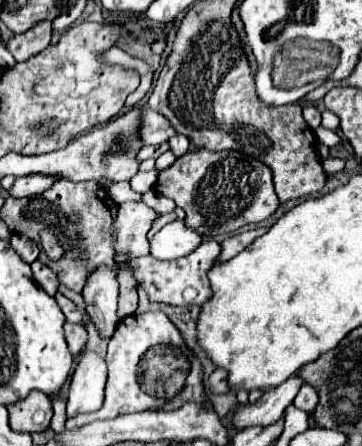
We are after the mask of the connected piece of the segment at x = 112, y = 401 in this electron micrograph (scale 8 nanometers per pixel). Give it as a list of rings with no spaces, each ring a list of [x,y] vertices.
[[[146,312],[146,314],[138,314],[138,316],[128,316],[124,320],[120,320],[110,344],[108,344],[108,354],[106,354],[106,364],[108,364],[108,384],[106,384],[106,400],[104,406],[92,414],[80,414],[74,416],[66,422],[66,426],[70,430],[78,430],[94,420],[108,420],[108,418],[116,418],[120,414],[134,414],[134,412],[146,412],[146,410],[176,410],[180,408],[184,402],[204,402],[206,400],[206,390],[204,390],[204,382],[202,382],[202,362],[188,352],[190,356],[190,364],[192,370],[186,378],[184,388],[174,396],[174,398],[158,398],[158,396],[150,396],[146,392],[142,392],[138,378],[136,378],[136,368],[138,362],[142,358],[142,354],[156,344],[168,344],[168,346],[178,346],[184,348],[184,338],[180,334],[180,330],[174,326],[174,322],[164,314],[164,312]]]

